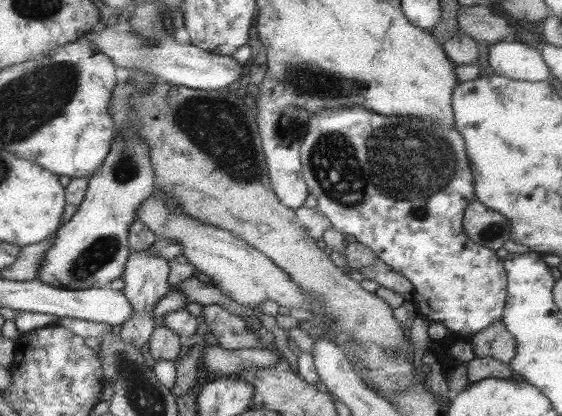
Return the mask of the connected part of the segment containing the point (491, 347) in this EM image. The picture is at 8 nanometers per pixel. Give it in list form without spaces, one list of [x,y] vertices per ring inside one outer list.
[[[500,321],[468,338],[475,358],[493,357],[505,364],[513,359],[516,341]]]

